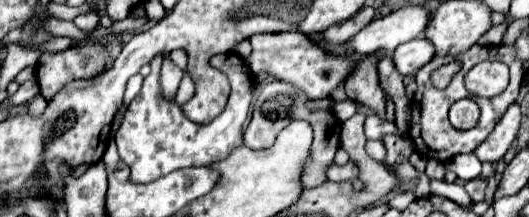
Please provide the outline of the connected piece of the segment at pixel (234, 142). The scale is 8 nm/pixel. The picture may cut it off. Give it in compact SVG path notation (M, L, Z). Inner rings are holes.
M227 52L227 54L217 54L209 58L209 64L217 70L221 70L231 84L231 94L227 98L225 110L207 126L203 124L193 124L181 108L175 102L167 102L161 96L159 88L159 70L161 70L161 56L155 56L149 66L151 72L143 80L141 92L131 100L125 120L123 120L123 130L115 134L115 144L119 150L121 160L131 168L131 180L133 182L153 182L173 170L179 168L189 168L189 166L207 166L211 162L223 160L231 154L233 148L241 146L243 140L243 124L249 114L251 98L253 98L253 78L249 72L245 72L245 62L239 54Z

